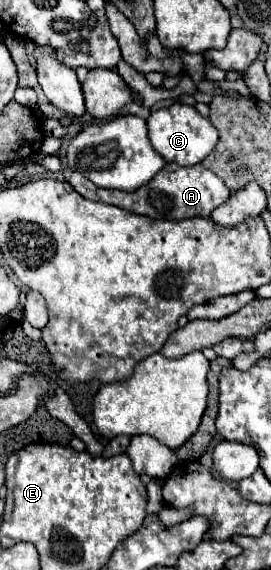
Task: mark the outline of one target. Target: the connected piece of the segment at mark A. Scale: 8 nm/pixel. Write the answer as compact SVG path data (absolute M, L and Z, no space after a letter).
M166 163L164 171L160 171L146 187L140 187L134 193L124 191L112 191L112 189L100 189L92 181L84 179L78 171L64 169L66 181L86 199L100 201L108 205L116 205L120 209L126 209L130 213L146 215L152 219L168 219L168 221L180 221L190 217L210 217L210 213L226 203L230 199L230 189L206 167L192 165L192 167L180 167L176 163Z

